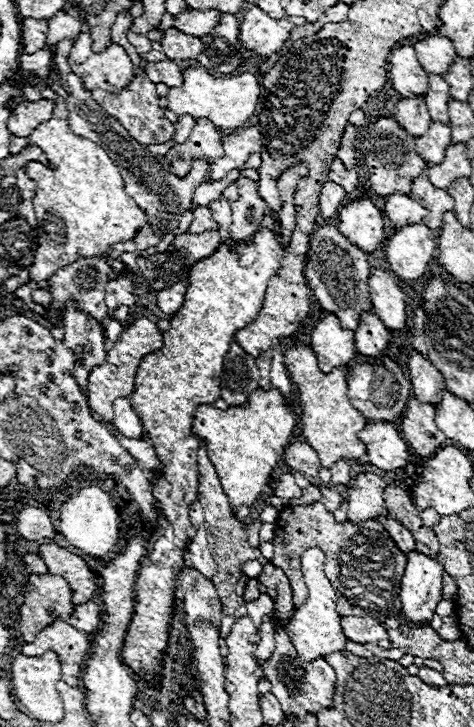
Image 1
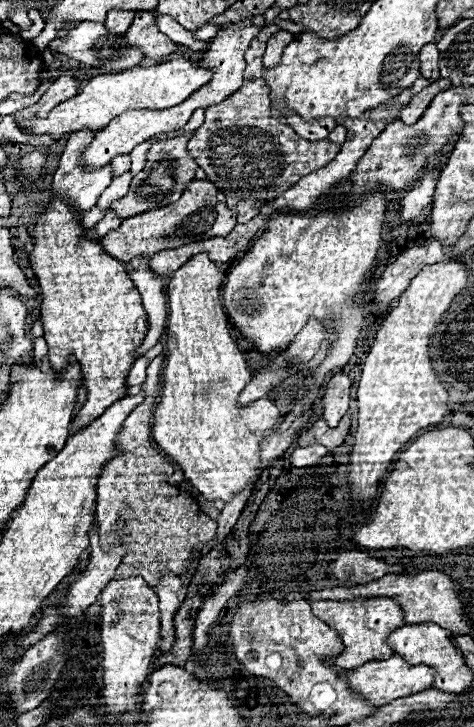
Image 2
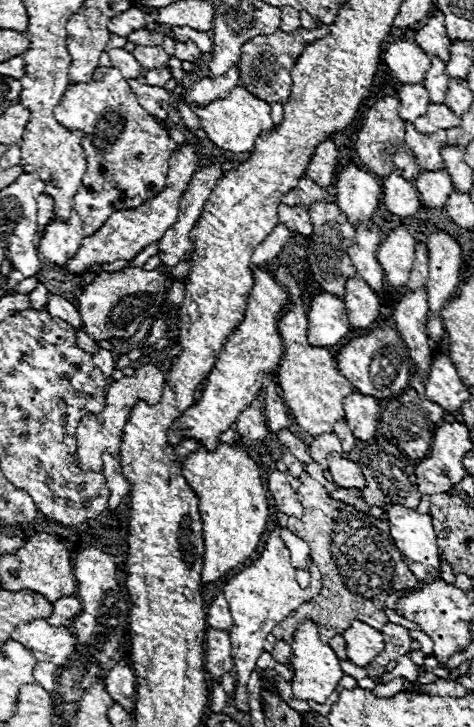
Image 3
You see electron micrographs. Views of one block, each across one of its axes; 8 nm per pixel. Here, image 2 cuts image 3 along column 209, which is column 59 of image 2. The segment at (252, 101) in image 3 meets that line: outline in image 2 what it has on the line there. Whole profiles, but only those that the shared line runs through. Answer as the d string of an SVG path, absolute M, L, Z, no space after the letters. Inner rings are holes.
M180 56L152 66L136 66L112 74L98 74L90 82L86 82L74 98L68 98L66 102L58 104L48 114L48 118L26 120L24 128L28 128L30 134L50 134L54 138L62 138L82 128L100 130L112 118L120 116L130 108L150 108L150 110L172 108L184 102L192 92L196 92L196 88L204 86L210 78L212 78L212 70L202 68L200 60L194 60L190 56Z

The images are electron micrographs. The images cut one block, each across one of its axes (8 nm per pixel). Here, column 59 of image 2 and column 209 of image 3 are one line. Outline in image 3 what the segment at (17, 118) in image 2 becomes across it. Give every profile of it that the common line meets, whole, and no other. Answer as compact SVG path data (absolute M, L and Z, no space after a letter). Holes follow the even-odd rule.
M238 66L230 68L230 72L226 72L224 76L218 78L202 78L198 82L194 82L188 90L182 92L180 100L184 104L196 104L196 106L206 106L222 96L226 96L230 92L230 88L238 86L240 76L238 76Z

